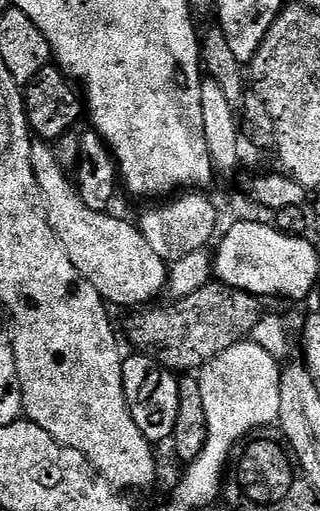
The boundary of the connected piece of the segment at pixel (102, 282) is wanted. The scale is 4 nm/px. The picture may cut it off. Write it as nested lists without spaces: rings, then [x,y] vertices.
[[[33,143],[32,165],[34,174],[38,178],[40,193],[44,196],[44,204],[48,208],[48,221],[54,234],[58,234],[58,242],[62,242],[66,254],[70,254],[70,262],[74,262],[78,274],[82,274],[82,278],[86,278],[86,282],[90,282],[94,286],[94,290],[98,290],[98,294],[105,302],[112,306],[115,304],[144,306],[152,302],[147,302],[147,300],[154,299],[160,291],[163,293],[167,289],[169,265],[162,258],[158,258],[158,254],[154,254],[153,248],[146,243],[146,238],[142,238],[139,227],[133,221],[131,224],[130,221],[123,220],[120,216],[90,210],[90,206],[86,206],[86,202],[82,202],[80,193],[74,187],[69,173],[65,172],[54,158],[51,143]]]

